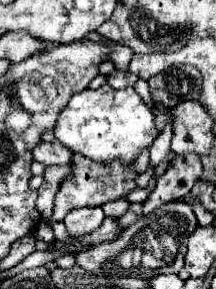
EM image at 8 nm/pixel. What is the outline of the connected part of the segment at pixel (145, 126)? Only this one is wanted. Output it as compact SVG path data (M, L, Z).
M107 84L97 90L87 88L75 94L61 110L53 132L63 146L83 154L93 162L119 160L121 164L135 164L139 154L151 148L159 136L155 128L155 114L135 92L135 88L127 86L121 90L113 90Z

